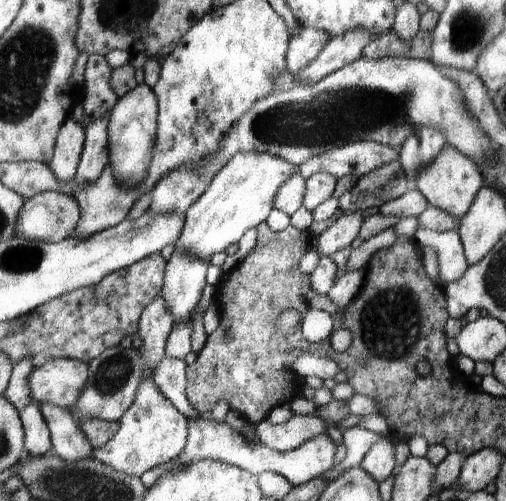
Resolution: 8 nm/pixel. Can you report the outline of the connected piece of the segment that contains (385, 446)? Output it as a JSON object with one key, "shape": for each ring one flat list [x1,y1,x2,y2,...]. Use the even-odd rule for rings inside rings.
{"shape":[[386,437,374,442,360,462,361,468,364,468,376,481,379,483,385,481,397,465,394,444]]}

